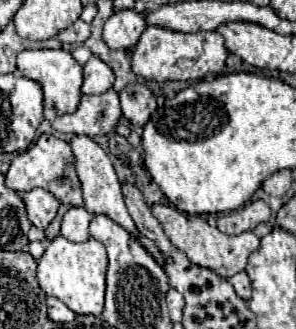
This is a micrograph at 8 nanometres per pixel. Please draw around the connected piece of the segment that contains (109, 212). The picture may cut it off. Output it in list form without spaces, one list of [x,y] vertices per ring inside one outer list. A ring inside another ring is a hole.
[[[75,135],[73,141],[71,141],[71,149],[73,149],[75,159],[77,159],[77,175],[79,175],[81,185],[83,185],[85,209],[87,209],[89,213],[93,213],[93,215],[107,215],[107,217],[113,219],[117,225],[121,225],[131,237],[135,237],[135,239],[149,251],[149,255],[151,255],[161,267],[165,267],[167,263],[173,263],[169,257],[163,255],[163,251],[157,247],[155,241],[151,241],[149,237],[141,235],[139,229],[135,227],[131,215],[129,215],[129,211],[127,211],[127,207],[125,207],[125,201],[123,201],[123,195],[121,195],[121,183],[119,183],[119,179],[117,179],[117,175],[115,175],[115,169],[113,169],[111,161],[109,161],[109,155],[107,155],[91,137],[87,137],[87,135]]]

